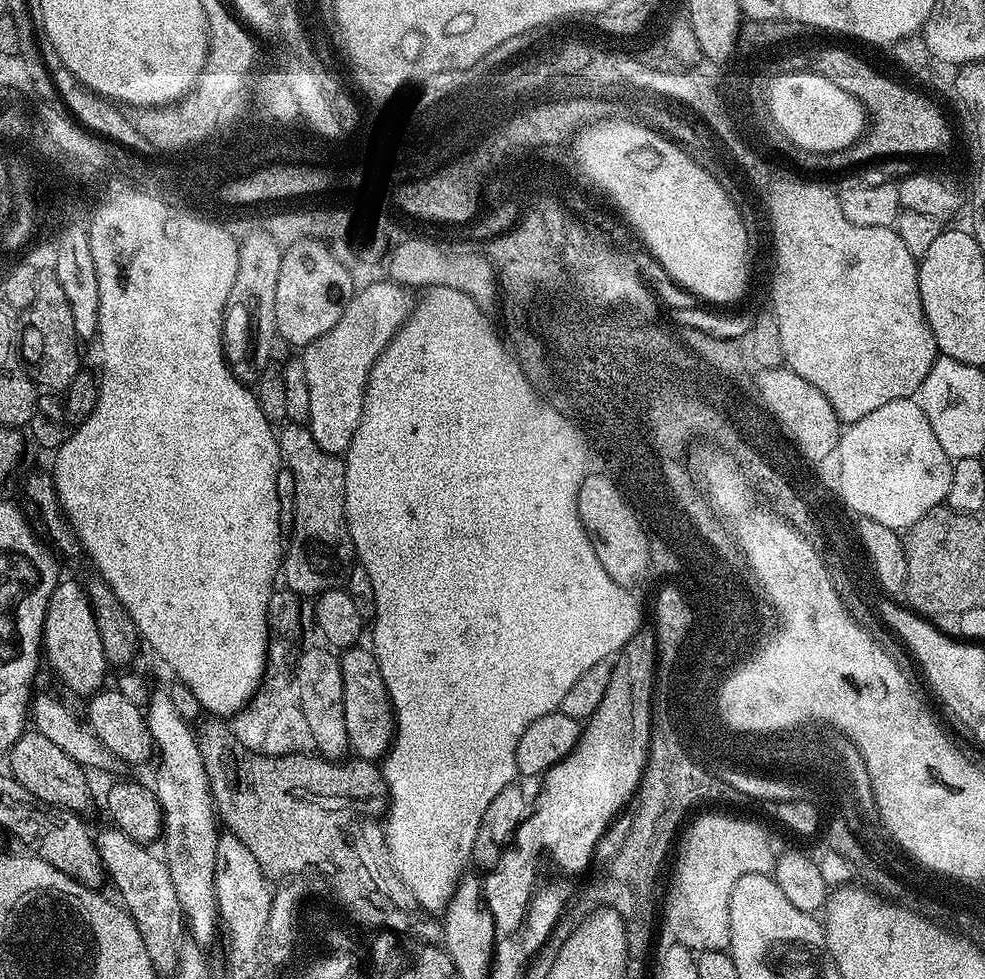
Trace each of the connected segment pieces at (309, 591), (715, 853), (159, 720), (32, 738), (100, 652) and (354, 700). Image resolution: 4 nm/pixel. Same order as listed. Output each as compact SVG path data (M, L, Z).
M288 422L279 429L278 439L280 441L280 454L283 463L292 471L292 537L287 537L286 551L282 556L282 580L289 589L299 594L301 597L315 598L320 595L321 592L330 590L331 588L339 588L347 585L348 575L350 570L357 563L356 559L356 547L354 542L350 538L350 530L348 529L348 523L346 522L346 470L344 469L344 461L339 455L322 450L322 446L318 446L318 442L314 442L314 438L310 434L310 430L300 422Z
M736 814L704 815L688 827L688 837L676 864L676 877L668 892L664 916L668 919L671 939L699 954L710 950L725 951L730 938L730 890L742 874L771 873L774 851L764 828L752 820L739 820Z
M153 691L149 695L146 705L146 719L152 735L152 747L158 760L160 756L160 765L156 768L154 791L164 815L164 831L162 833L164 852L162 851L162 856L168 865L171 881L174 882L175 893L178 894L187 935L190 938L192 936L191 941L196 946L208 950L216 940L216 928L218 932L216 891L214 890L214 858L218 850L218 838L221 829L216 828L216 824L218 826L218 813L212 802L212 791L208 785L206 766L202 762L202 754L200 753L200 741L194 728L191 728L184 721L183 714L176 709L176 704L168 692Z
M35 730L25 731L9 750L6 763L11 776L42 802L59 804L61 808L77 814L84 814L92 804L92 788L88 785L89 773L78 762L74 762L70 754L54 746L54 742L46 738L46 734Z
M61 579L54 594L50 594L44 619L42 650L46 655L46 664L52 667L53 674L70 691L88 698L105 687L104 671L109 671L110 665L102 646L102 634L98 634L98 622L94 618L92 603L88 600L83 583Z
M360 647L346 648L339 653L342 698L346 702L346 734L349 749L359 759L376 762L387 756L392 747L392 737L396 735L396 720L386 682L382 682L382 670L378 670L378 658L371 647Z

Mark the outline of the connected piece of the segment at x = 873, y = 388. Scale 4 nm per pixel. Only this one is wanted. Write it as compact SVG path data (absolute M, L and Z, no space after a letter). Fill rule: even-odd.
M787 183L776 186L772 207L776 232L779 236L780 263L774 267L776 277L772 280L771 311L777 318L778 332L782 338L784 364L791 368L794 374L806 378L810 386L822 390L830 406L834 406L836 417L845 425L866 418L866 414L878 410L878 406L886 406L886 402L915 397L916 392L922 386L922 378L930 374L930 366L936 360L938 349L934 342L934 334L930 330L930 322L926 322L926 314L922 310L922 298L918 294L917 257L912 256L910 250L906 250L906 245L902 243L902 238L897 234L895 227L854 226L854 222L850 222L850 218L842 214L839 195L830 196L822 190L793 188Z

